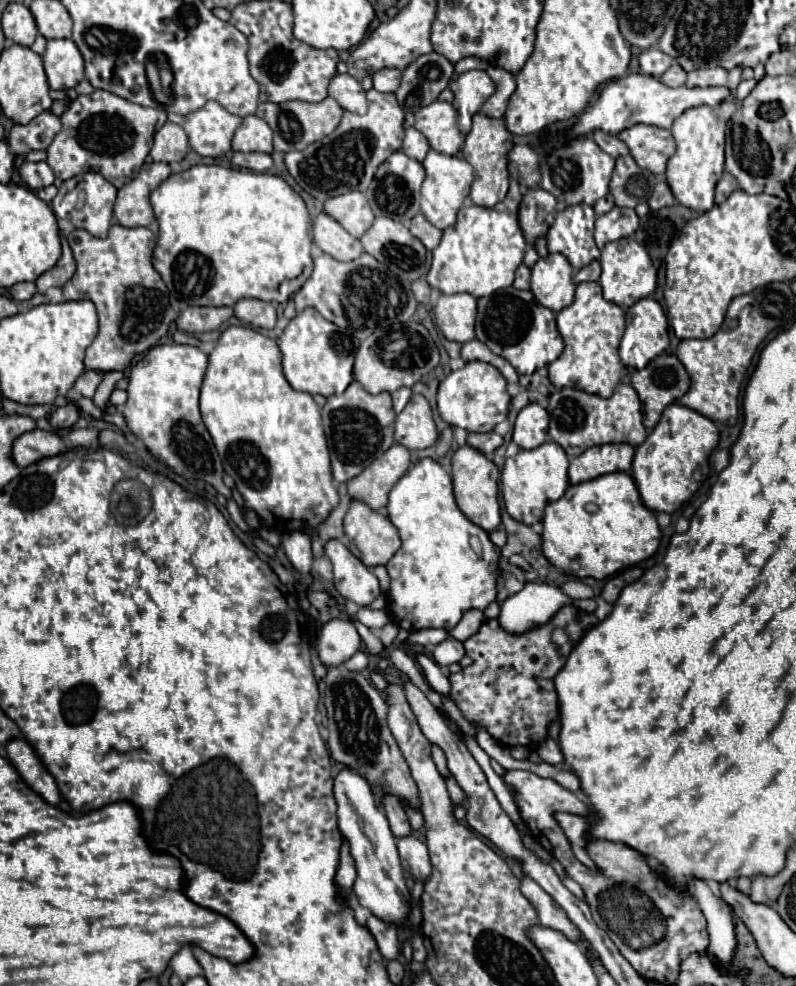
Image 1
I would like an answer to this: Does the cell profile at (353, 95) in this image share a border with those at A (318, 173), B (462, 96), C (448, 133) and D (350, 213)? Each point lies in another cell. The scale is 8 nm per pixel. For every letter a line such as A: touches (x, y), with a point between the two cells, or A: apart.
A: touches (358, 113)
B: apart
C: apart
D: apart

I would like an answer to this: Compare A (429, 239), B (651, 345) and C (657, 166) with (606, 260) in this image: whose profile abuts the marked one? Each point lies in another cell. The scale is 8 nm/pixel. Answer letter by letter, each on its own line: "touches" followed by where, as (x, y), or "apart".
A: apart
B: touches (638, 300)
C: apart

